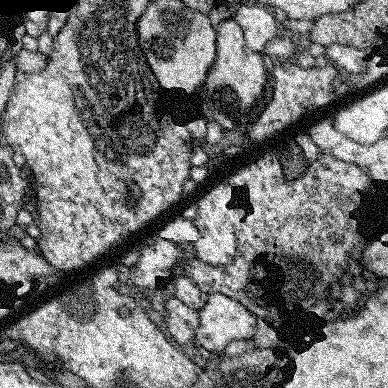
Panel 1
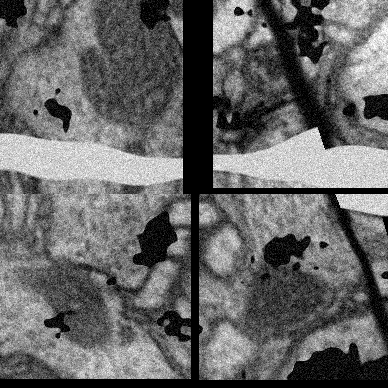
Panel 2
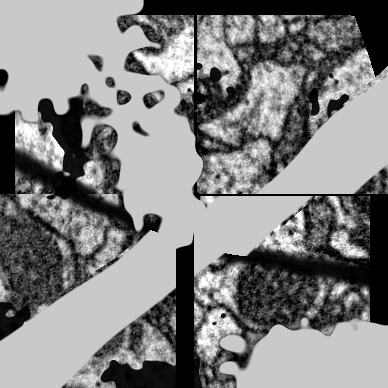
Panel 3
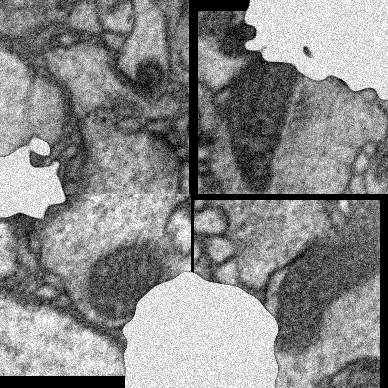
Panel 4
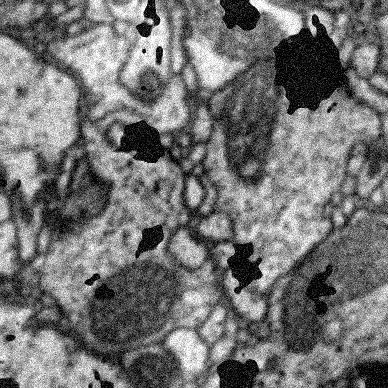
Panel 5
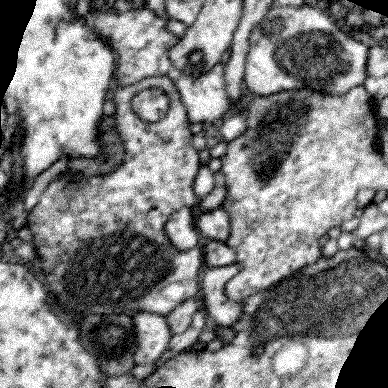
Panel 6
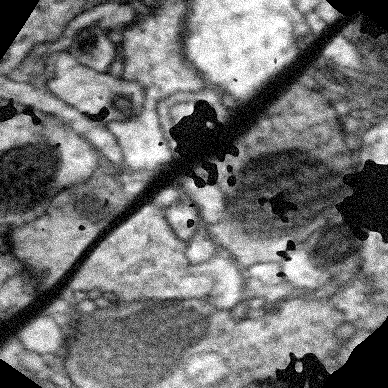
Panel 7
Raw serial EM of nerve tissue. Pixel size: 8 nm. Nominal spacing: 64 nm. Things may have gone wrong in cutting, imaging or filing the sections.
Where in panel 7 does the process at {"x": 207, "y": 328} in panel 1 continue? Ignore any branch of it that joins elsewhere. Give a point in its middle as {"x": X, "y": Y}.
{"x": 296, "y": 269}

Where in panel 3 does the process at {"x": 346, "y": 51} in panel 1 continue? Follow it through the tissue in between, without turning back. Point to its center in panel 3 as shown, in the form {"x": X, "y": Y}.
{"x": 310, "y": 51}

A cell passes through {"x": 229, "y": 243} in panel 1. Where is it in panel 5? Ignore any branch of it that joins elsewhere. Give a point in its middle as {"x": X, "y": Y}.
{"x": 187, "y": 250}

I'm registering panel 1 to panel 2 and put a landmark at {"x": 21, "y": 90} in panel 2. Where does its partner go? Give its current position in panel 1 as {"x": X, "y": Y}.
{"x": 18, "y": 120}

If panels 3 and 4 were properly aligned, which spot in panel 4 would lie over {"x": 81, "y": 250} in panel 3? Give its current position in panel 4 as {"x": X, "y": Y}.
{"x": 261, "y": 282}

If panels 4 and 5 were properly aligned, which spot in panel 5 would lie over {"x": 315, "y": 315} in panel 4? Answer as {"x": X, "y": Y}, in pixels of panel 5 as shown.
{"x": 319, "y": 321}

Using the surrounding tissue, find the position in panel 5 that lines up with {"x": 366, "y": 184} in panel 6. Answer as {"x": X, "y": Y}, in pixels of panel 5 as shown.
{"x": 350, "y": 140}

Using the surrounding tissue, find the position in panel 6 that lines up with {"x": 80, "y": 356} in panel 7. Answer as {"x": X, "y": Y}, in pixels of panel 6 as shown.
{"x": 381, "y": 278}

